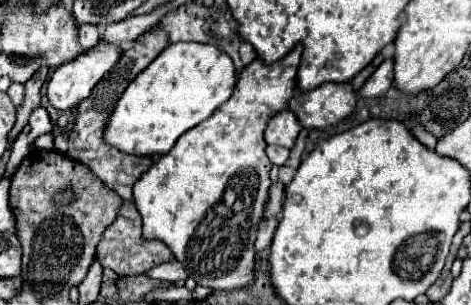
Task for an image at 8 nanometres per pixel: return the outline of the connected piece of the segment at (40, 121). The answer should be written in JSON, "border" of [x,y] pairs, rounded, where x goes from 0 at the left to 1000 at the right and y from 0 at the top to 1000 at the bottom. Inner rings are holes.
{"border":[[[87,348],[66,367],[66,380],[62,380],[62,413],[66,413],[66,433],[62,433],[62,439],[66,439],[70,452],[79,452],[79,446],[113,426],[113,407],[108,407],[108,387],[104,387],[100,361],[87,354]]]}

